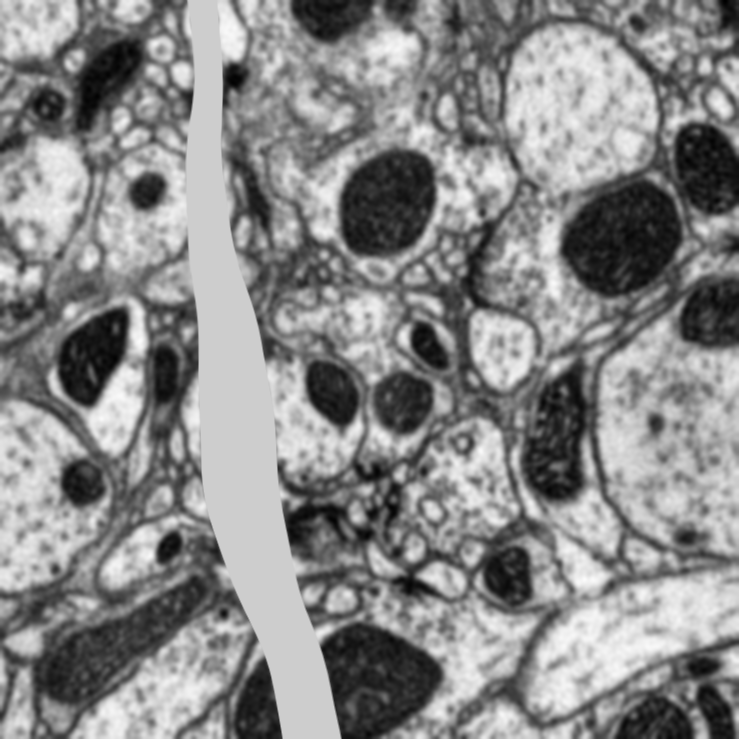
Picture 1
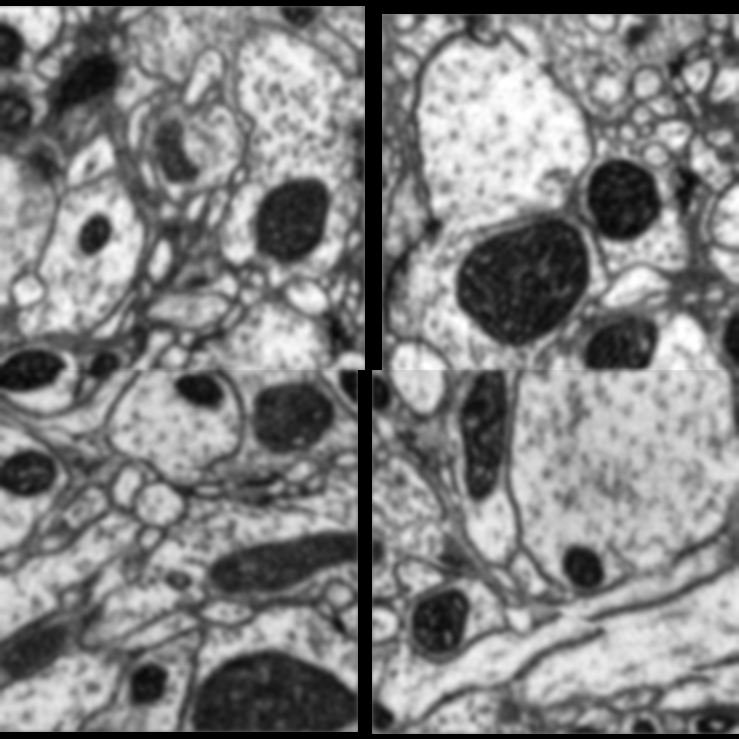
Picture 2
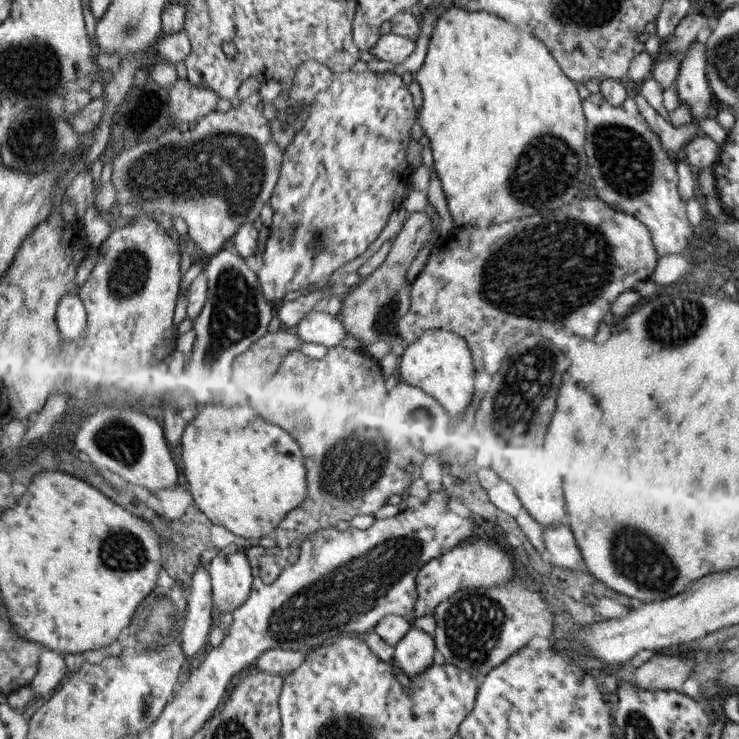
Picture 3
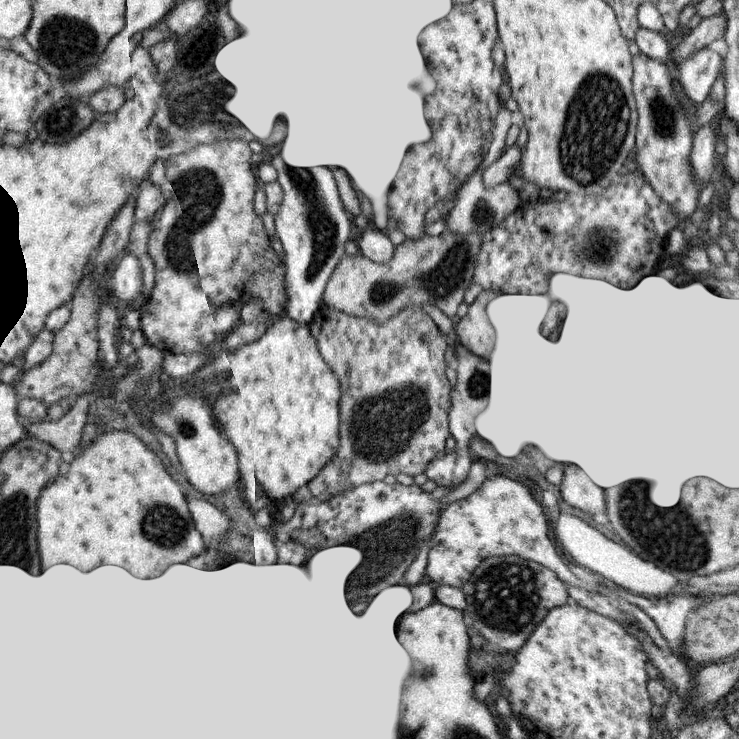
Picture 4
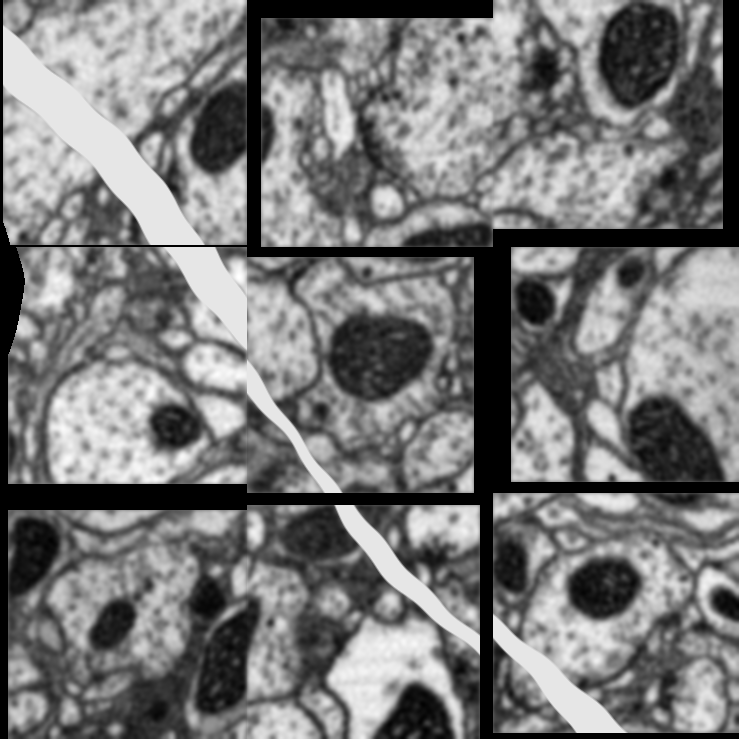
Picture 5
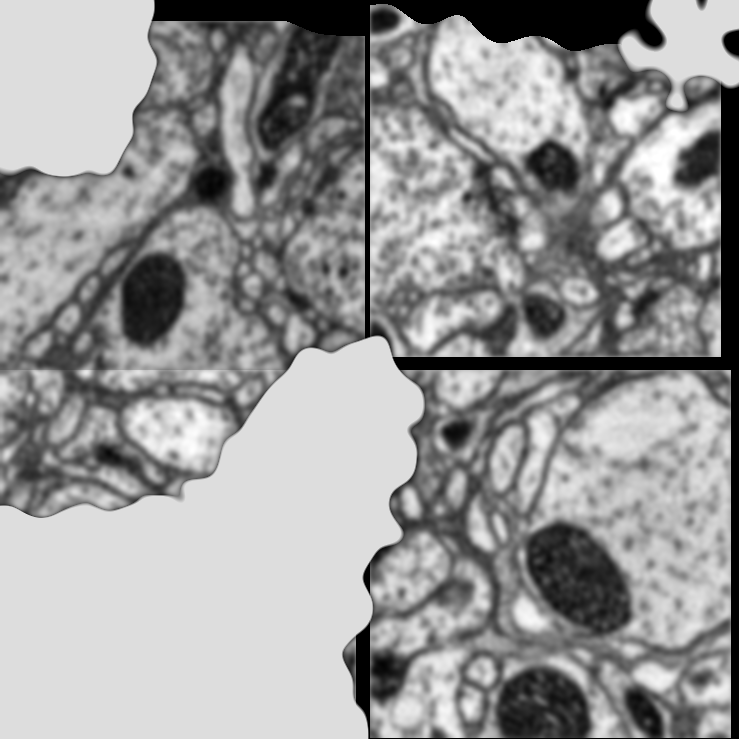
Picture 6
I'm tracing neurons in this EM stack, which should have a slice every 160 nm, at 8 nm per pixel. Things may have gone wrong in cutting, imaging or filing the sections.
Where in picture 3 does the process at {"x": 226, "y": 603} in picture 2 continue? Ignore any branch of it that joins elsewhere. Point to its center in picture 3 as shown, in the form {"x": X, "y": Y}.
{"x": 277, "y": 662}

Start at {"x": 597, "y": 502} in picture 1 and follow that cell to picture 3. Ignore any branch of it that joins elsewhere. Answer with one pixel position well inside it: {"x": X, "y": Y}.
{"x": 512, "y": 418}

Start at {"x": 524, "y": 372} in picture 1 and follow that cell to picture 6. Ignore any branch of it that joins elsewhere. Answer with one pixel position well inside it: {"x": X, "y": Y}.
{"x": 469, "y": 377}

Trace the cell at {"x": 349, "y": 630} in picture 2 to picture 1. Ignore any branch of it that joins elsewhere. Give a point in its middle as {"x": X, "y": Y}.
{"x": 445, "y": 579}

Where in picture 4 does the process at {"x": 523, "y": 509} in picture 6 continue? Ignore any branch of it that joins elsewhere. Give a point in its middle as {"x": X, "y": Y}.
{"x": 580, "y": 488}

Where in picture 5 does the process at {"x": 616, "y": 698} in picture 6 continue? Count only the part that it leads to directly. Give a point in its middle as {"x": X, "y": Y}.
{"x": 728, "y": 612}

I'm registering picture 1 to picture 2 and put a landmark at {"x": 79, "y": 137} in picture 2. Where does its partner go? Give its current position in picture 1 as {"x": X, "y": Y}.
{"x": 109, "y": 119}

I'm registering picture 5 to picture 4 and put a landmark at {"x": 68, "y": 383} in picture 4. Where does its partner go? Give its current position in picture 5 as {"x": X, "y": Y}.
{"x": 66, "y": 280}

